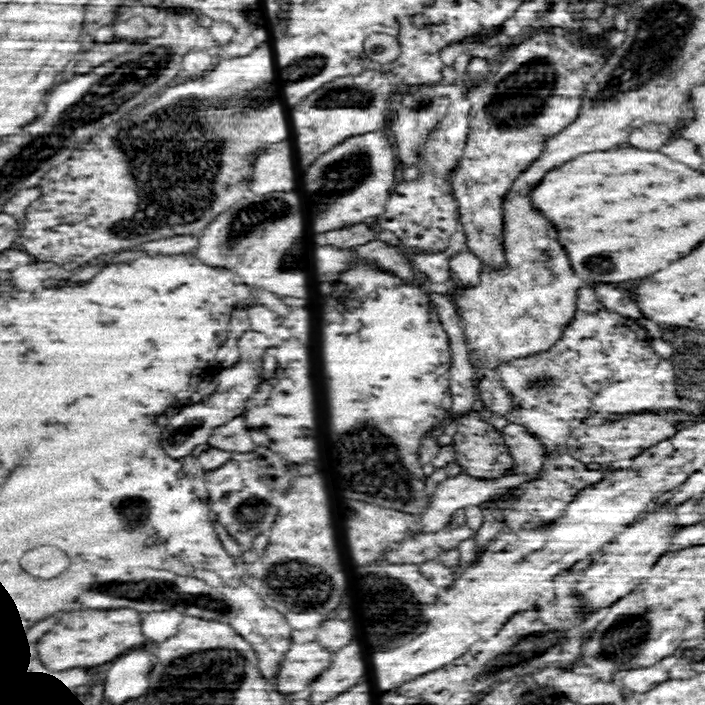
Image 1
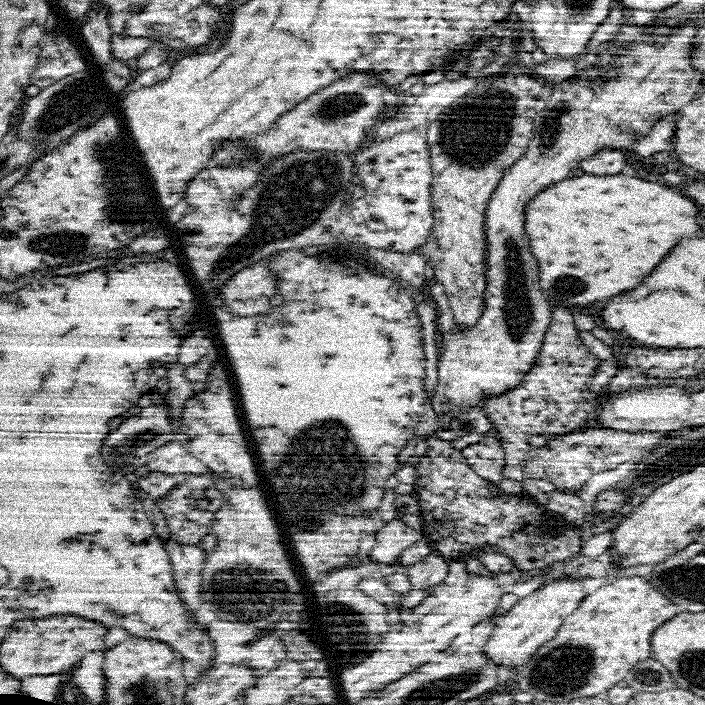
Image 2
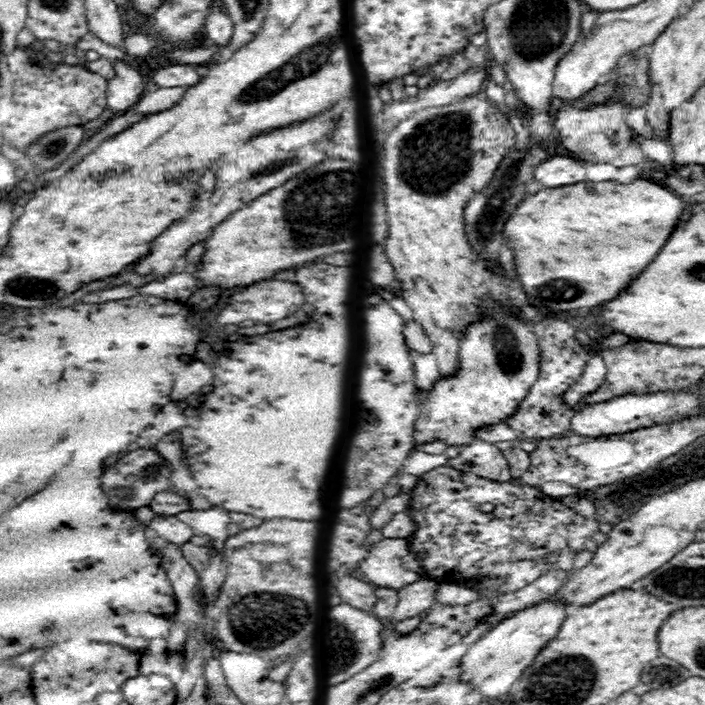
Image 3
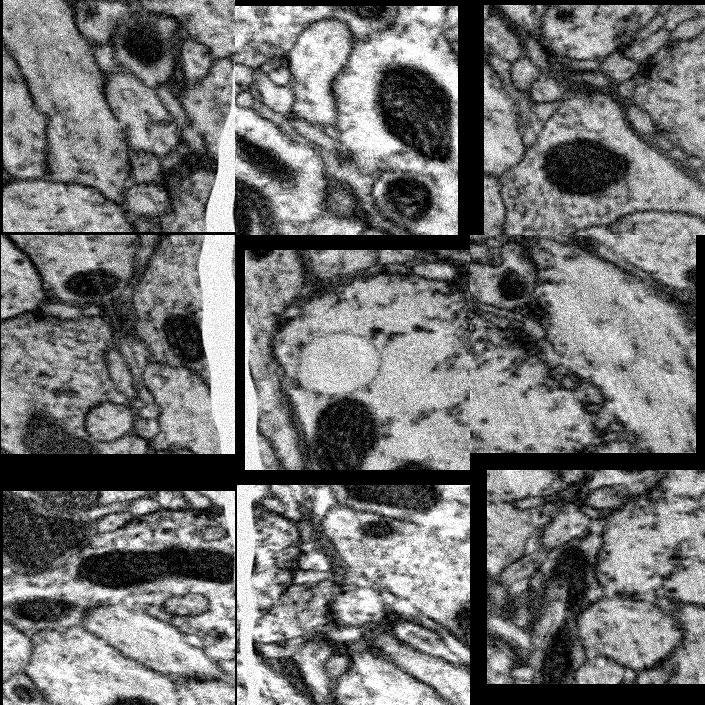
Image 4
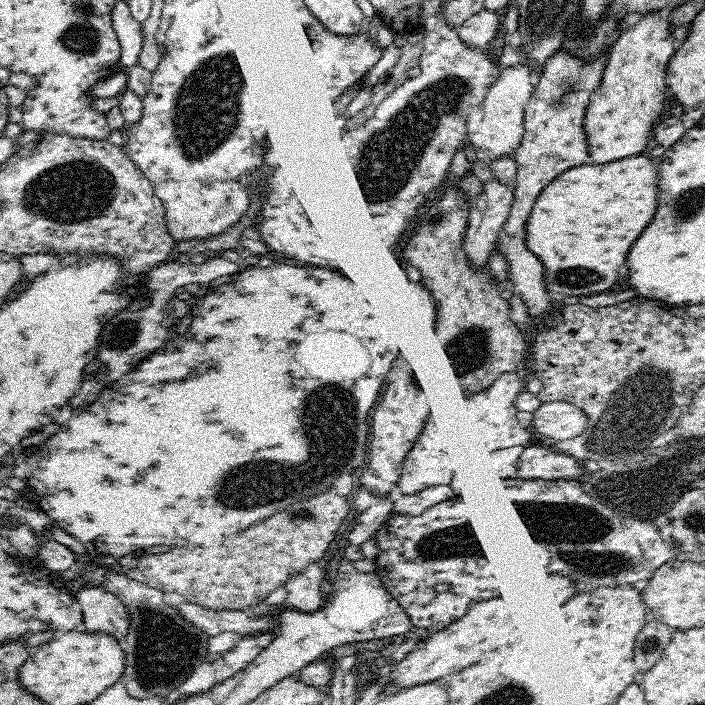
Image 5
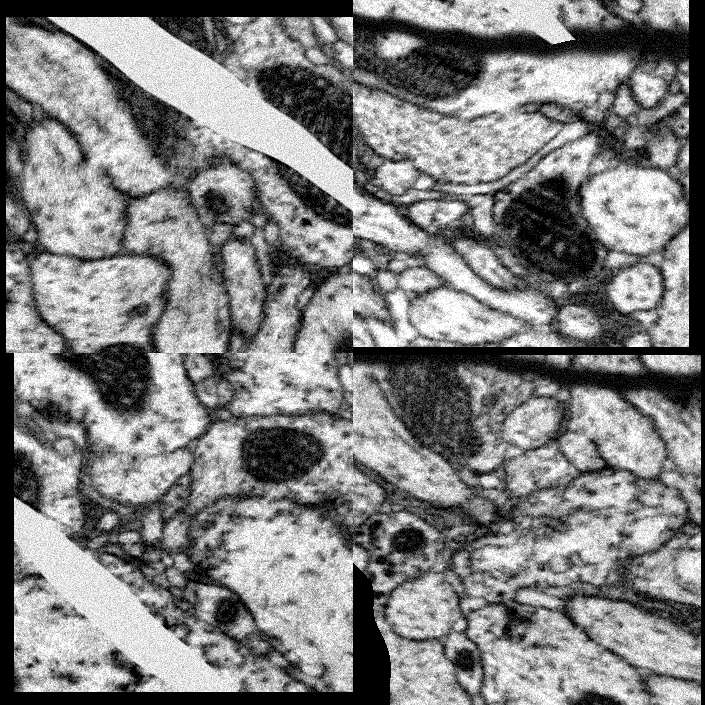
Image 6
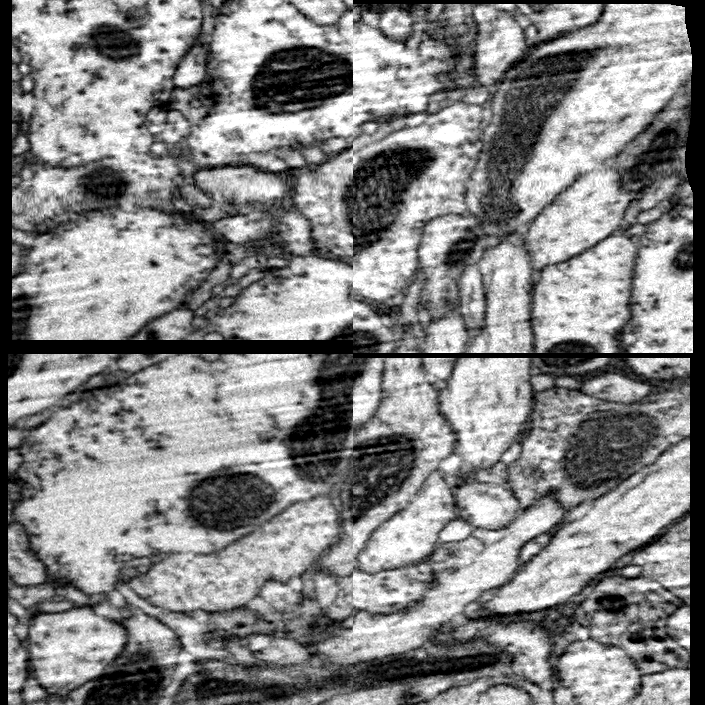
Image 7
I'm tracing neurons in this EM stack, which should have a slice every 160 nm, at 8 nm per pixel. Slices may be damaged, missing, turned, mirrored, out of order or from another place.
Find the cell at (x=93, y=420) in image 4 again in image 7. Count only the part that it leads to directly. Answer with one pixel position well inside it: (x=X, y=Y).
(x=492, y=507)

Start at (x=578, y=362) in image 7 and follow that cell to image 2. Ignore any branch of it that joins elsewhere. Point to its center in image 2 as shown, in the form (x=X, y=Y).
(x=595, y=235)

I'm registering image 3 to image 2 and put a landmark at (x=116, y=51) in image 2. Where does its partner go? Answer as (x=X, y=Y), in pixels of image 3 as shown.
(x=128, y=70)

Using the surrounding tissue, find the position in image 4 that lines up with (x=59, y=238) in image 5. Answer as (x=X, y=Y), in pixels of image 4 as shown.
(x=590, y=214)

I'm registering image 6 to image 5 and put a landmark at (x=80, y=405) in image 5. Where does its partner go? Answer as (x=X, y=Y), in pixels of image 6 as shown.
(x=267, y=666)

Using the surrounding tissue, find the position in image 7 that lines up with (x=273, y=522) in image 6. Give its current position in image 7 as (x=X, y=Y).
(x=109, y=247)

